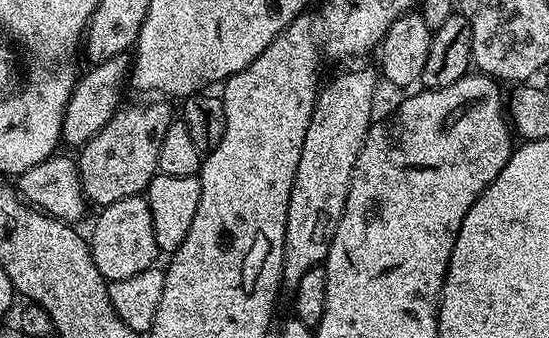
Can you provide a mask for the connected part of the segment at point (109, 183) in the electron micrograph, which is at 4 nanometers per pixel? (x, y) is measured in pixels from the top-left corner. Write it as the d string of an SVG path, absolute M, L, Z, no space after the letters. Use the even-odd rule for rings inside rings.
M147 100L136 106L120 105L114 116L82 146L77 154L79 178L83 182L83 197L88 203L102 208L125 200L125 196L143 194L147 185L153 181L159 168L161 140L169 132L173 120L172 103L167 100Z

